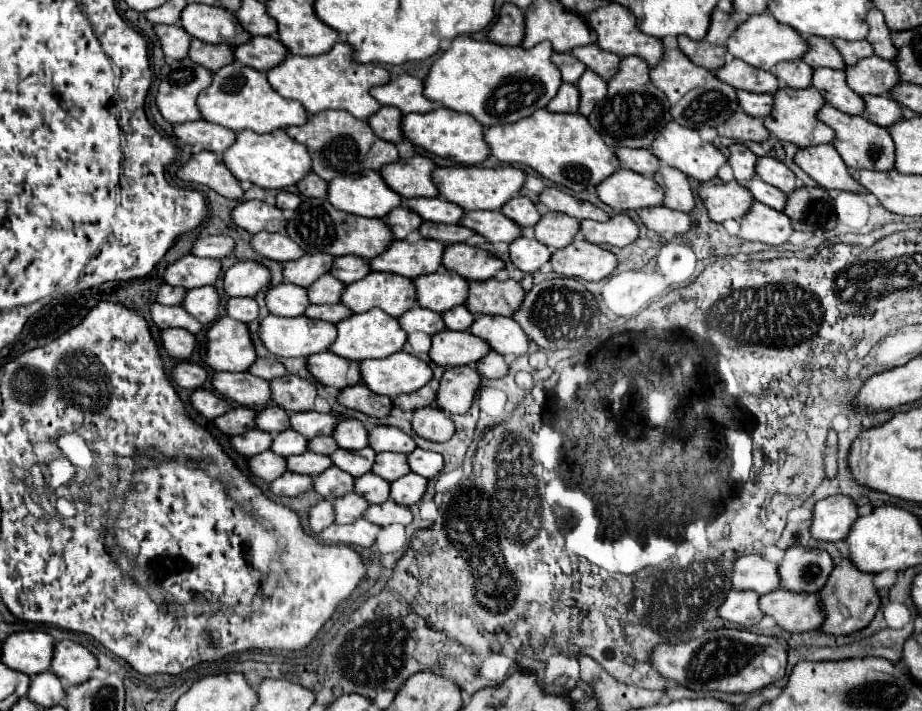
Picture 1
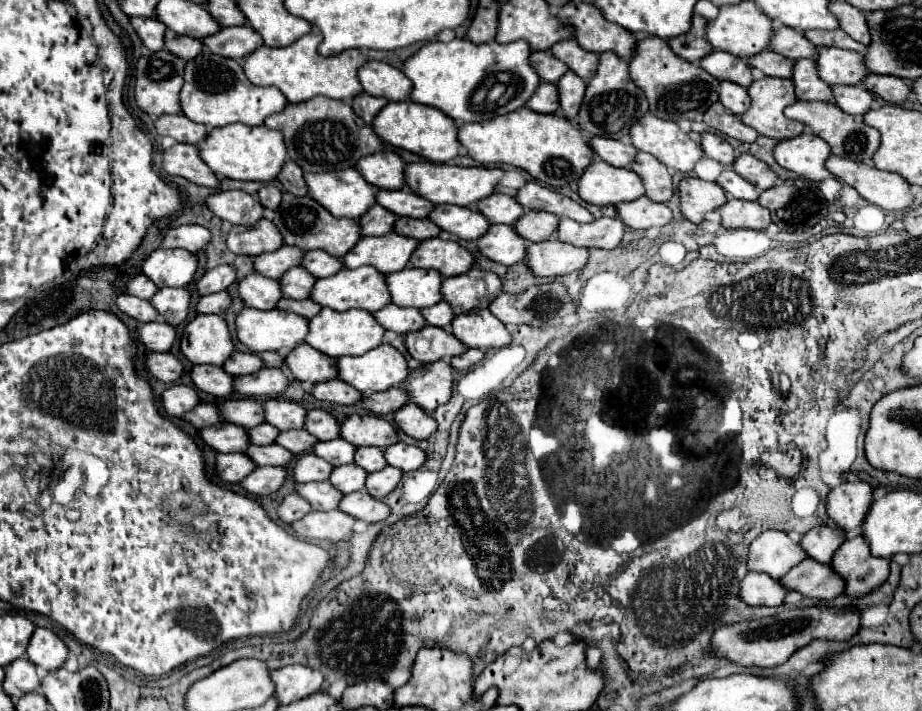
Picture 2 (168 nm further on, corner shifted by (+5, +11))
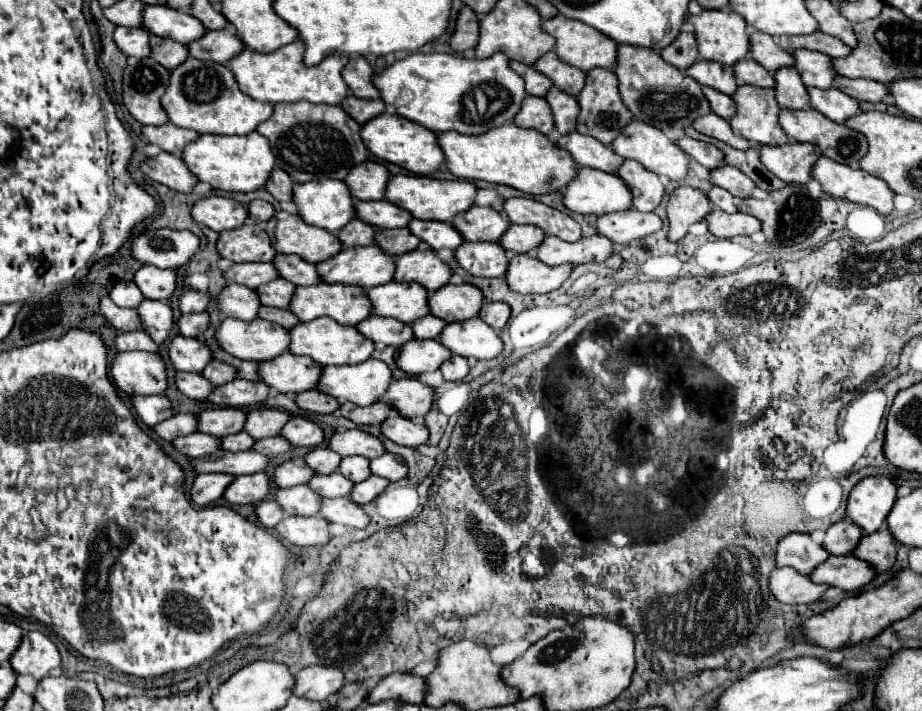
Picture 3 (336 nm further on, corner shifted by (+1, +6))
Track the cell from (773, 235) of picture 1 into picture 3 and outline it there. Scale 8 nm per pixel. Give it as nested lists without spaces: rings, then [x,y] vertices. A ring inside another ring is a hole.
[[[711,211],[705,217],[709,225],[709,233],[713,233],[719,239],[731,239],[737,235],[751,235],[761,229],[761,221],[755,219],[753,215],[745,213],[721,213],[721,211]]]

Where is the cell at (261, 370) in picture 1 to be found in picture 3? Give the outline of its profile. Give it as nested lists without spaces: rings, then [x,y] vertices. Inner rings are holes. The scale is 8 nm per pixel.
[[[211,361],[203,371],[201,375],[205,375],[207,381],[211,381],[213,385],[223,385],[223,383],[229,383],[235,379],[235,369],[221,363],[221,361]]]

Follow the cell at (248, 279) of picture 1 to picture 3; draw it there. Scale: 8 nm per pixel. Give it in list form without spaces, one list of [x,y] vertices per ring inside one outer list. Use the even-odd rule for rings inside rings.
[[[183,291],[181,297],[179,297],[179,311],[183,315],[187,315],[187,313],[203,313],[207,303],[209,303],[209,295],[207,293]]]

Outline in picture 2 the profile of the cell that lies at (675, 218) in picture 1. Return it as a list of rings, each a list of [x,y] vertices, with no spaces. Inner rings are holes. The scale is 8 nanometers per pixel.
[[[641,196],[631,202],[621,202],[617,204],[617,210],[619,210],[619,218],[623,220],[623,224],[637,228],[637,230],[665,226],[673,220],[673,214],[667,204],[657,204],[649,200],[647,196]]]

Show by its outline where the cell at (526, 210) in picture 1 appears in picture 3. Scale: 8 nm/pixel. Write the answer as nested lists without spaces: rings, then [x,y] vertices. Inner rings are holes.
[[[471,207],[451,219],[451,225],[461,233],[465,241],[499,241],[499,237],[509,227],[505,215],[491,207]]]

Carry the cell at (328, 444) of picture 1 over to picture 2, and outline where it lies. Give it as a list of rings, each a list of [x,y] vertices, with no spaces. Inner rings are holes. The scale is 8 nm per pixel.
[[[301,428],[301,430],[281,432],[281,436],[277,436],[275,442],[281,444],[283,448],[291,450],[293,454],[303,454],[303,452],[309,452],[317,444],[317,438],[309,436],[309,432],[305,432],[305,428]]]

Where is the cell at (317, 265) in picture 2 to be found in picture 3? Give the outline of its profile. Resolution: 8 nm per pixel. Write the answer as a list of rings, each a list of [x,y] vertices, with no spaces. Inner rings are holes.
[[[277,255],[271,263],[273,267],[277,267],[279,277],[293,285],[315,285],[321,281],[315,265],[305,263],[297,255]]]

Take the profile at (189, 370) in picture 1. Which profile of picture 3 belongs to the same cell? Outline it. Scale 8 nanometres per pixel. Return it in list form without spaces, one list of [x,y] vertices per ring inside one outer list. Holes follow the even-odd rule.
[[[117,353],[111,363],[111,377],[127,395],[163,395],[167,389],[167,369],[157,353]]]

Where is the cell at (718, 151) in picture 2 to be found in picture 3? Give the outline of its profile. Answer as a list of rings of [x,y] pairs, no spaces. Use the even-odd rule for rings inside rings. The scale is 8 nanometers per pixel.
[[[681,137],[679,141],[675,141],[677,147],[681,147],[689,157],[693,157],[697,163],[701,163],[707,169],[717,169],[723,165],[723,153],[711,145],[711,143],[703,143],[703,141],[695,141],[691,137]]]

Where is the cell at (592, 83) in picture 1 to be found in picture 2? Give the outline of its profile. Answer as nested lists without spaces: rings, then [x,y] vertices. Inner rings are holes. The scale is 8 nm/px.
[[[567,72],[561,76],[561,80],[557,82],[559,88],[559,100],[561,100],[561,112],[567,118],[575,118],[581,106],[581,100],[585,96],[585,80],[581,80],[579,76],[573,76],[573,72]]]

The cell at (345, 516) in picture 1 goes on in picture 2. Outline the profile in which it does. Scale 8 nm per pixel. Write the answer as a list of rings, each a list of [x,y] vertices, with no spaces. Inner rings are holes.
[[[307,482],[307,484],[297,484],[297,494],[307,498],[313,506],[313,510],[335,510],[337,504],[341,502],[343,492],[337,492],[333,484],[329,482]]]

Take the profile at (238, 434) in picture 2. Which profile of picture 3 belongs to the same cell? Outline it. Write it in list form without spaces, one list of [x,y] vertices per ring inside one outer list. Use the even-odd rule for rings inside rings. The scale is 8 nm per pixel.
[[[191,433],[185,437],[177,437],[173,441],[173,447],[185,457],[205,457],[209,453],[219,451],[219,439],[209,437],[205,433]]]

